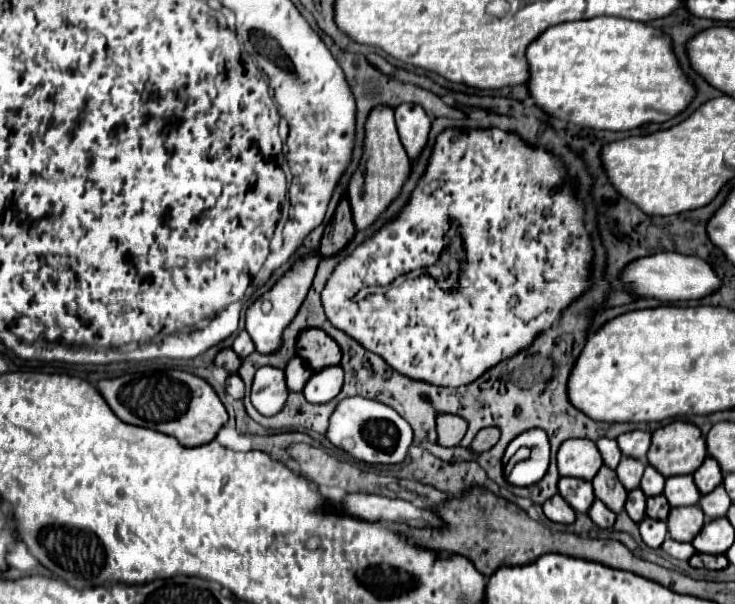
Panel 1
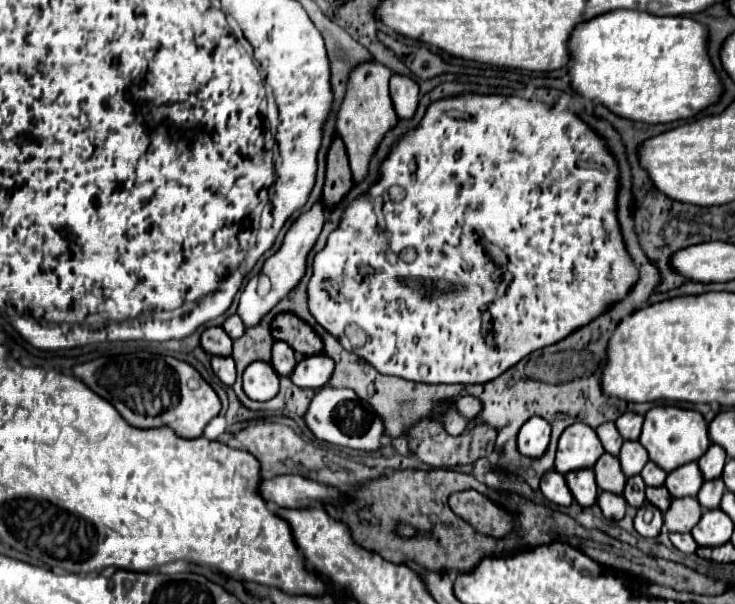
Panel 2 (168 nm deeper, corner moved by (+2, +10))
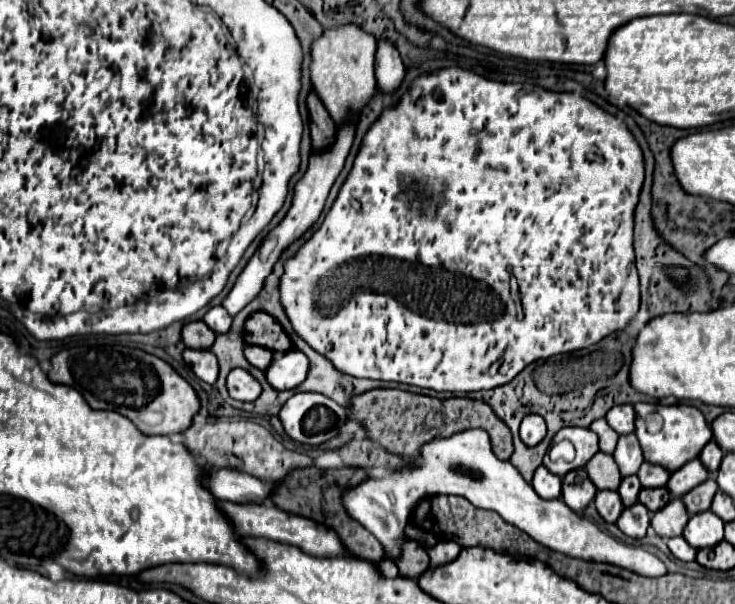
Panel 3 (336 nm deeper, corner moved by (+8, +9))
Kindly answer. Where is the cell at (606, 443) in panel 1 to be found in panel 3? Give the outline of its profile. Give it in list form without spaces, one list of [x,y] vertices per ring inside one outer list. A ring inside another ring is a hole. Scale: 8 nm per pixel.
[[[598,419],[598,421],[594,421],[594,425],[590,425],[590,429],[600,437],[600,451],[602,453],[614,453],[616,441],[618,441],[618,433],[608,425],[608,421],[606,419]]]

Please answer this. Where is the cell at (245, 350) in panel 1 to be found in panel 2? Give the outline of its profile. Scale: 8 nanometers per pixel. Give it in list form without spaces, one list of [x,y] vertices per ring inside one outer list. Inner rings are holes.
[[[238,314],[228,316],[228,318],[224,320],[222,328],[226,330],[226,334],[228,334],[230,338],[240,338],[240,336],[244,334],[244,330],[246,330],[246,326],[244,326],[244,322],[240,320],[240,316],[238,316]]]

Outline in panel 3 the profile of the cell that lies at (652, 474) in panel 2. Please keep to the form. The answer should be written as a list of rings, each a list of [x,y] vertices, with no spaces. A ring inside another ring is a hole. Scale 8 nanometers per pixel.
[[[644,463],[636,475],[638,475],[638,479],[640,479],[640,483],[644,487],[664,487],[666,481],[668,481],[668,477],[670,477],[670,471],[666,471],[660,465]]]

